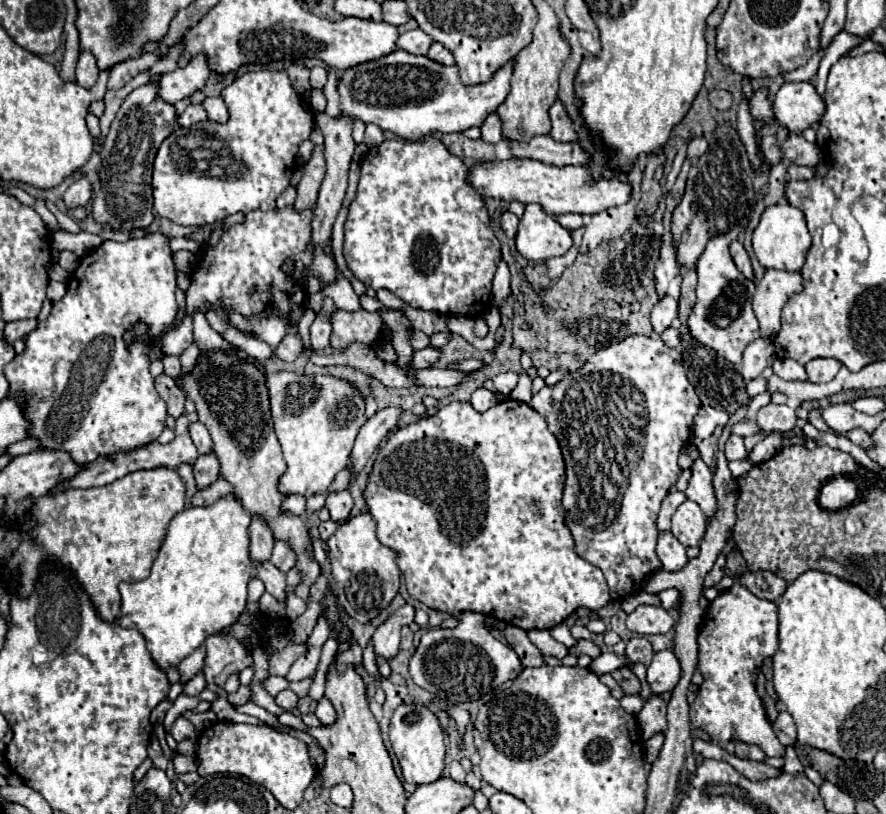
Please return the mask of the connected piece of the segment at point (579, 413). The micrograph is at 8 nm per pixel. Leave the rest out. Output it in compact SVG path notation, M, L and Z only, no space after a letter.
M628 336L592 354L580 370L568 374L558 384L544 386L534 394L530 406L548 420L550 432L562 446L566 460L562 506L566 524L574 534L578 556L604 572L612 600L638 594L646 578L662 568L656 556L656 514L680 476L676 456L680 446L690 440L690 424L700 410L700 398L682 366L682 354L676 348L668 348L660 336Z

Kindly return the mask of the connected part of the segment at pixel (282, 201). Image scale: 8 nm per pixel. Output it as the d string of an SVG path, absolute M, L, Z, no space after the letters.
M289 185L288 188L286 188L286 190L282 193L282 196L276 200L276 209L281 210L287 206L293 205L296 195L296 189Z

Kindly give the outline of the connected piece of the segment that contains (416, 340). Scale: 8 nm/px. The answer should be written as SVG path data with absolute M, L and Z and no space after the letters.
M414 330L410 338L410 344L414 351L422 350L430 345L430 337L421 331Z

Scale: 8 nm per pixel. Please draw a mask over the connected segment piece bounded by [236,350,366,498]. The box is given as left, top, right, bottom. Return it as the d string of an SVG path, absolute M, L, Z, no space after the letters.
M236 350L236 354L240 358L254 362L266 374L268 380L274 432L280 440L284 460L288 464L286 474L282 474L278 480L280 494L284 496L302 494L306 498L314 494L326 494L334 476L348 466L356 434L366 422L364 398L346 380L322 374L316 376L300 376L294 372L268 374L246 352Z

